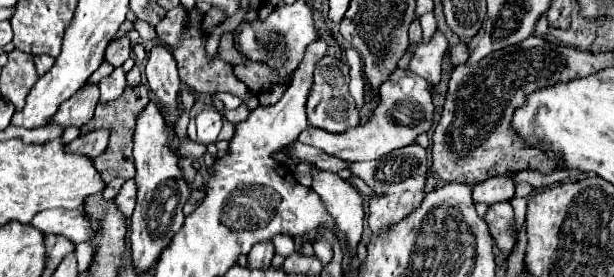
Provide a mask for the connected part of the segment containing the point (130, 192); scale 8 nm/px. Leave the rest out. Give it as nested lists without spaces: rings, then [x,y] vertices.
[[[128,179],[128,181],[122,185],[120,193],[114,197],[114,203],[116,203],[116,207],[120,209],[120,213],[122,213],[126,219],[132,215],[134,205],[136,205],[136,187],[134,187],[134,181],[132,181],[132,179]]]

